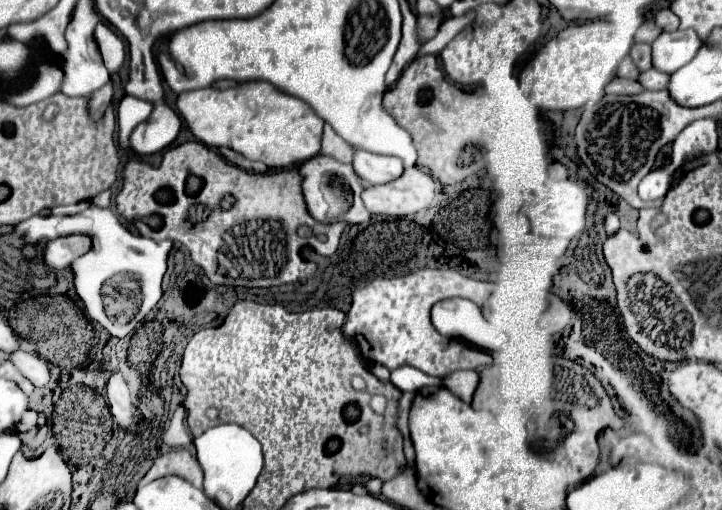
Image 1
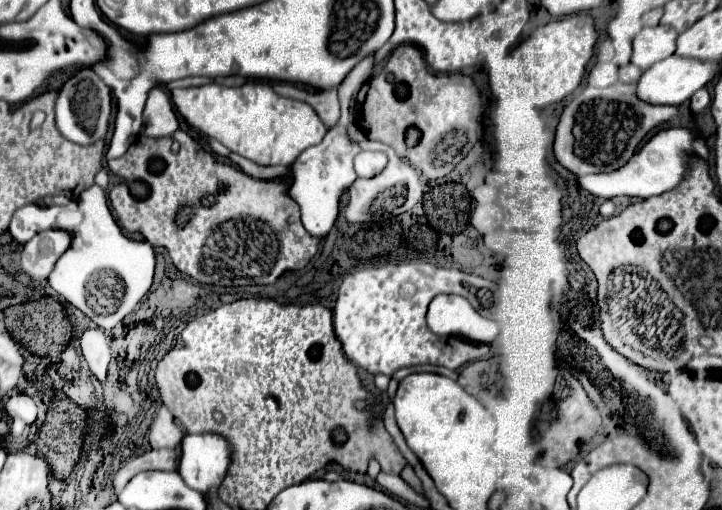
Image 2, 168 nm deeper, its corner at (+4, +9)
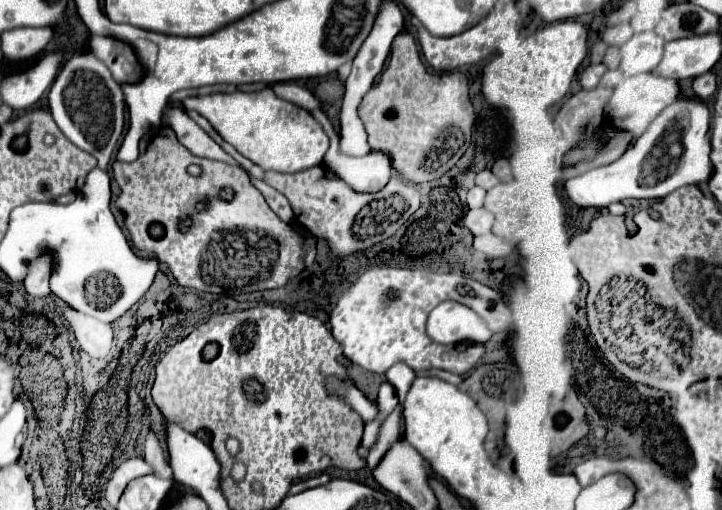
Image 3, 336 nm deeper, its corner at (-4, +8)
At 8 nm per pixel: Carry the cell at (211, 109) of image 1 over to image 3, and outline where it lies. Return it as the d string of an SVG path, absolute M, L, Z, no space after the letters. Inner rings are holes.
M264 88L260 92L196 96L186 98L182 104L186 110L202 114L218 130L218 134L222 134L222 138L226 138L240 154L258 164L262 170L298 172L318 166L330 144L322 126L314 122L308 110L278 98L272 88Z

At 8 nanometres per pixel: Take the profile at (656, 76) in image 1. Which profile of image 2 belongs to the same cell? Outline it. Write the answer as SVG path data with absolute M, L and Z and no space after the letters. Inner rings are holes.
M626 65L626 67L622 69L622 73L620 73L620 79L622 79L624 83L636 83L640 77L642 77L642 71L636 69L634 65Z

